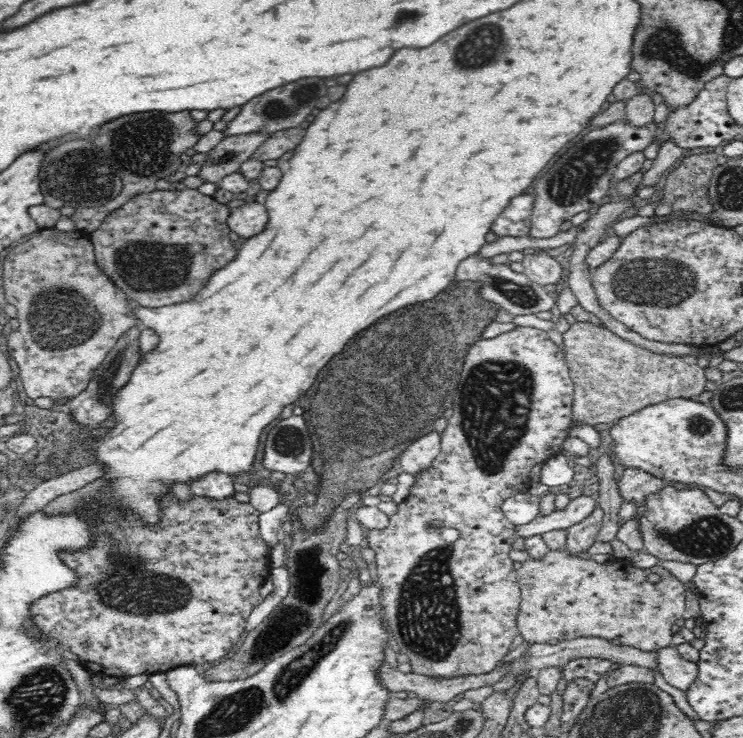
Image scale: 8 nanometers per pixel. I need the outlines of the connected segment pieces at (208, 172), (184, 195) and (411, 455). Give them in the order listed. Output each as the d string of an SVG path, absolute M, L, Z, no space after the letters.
M251 132L243 135L225 136L218 144L207 152L207 159L196 174L206 183L218 184L225 176L237 172L240 165L253 152L270 138L270 133Z
M197 189L154 190L139 194L106 215L100 228L89 233L94 247L96 265L124 291L133 303L144 308L160 308L192 300L213 272L224 268L236 258L234 241L230 238L231 228L227 220L231 208L207 196Z
M430 432L404 450L401 454L400 465L403 471L416 476L422 470L430 468L432 462L440 455L440 450L441 434Z

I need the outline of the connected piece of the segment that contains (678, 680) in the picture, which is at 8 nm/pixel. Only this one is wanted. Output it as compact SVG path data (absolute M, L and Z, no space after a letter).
M674 647L659 648L657 663L660 673L670 686L686 691L698 676L698 664L684 660Z

